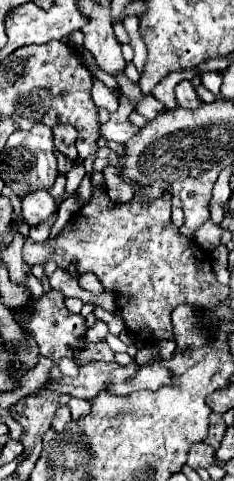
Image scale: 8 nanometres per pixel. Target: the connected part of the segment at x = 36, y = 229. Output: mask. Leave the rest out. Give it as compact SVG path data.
M58 212L54 214L54 218L50 218L48 222L42 222L40 226L30 226L30 238L32 240L36 240L36 242L42 242L42 240L46 240L48 236L50 236L50 232L52 232L52 226L54 226L54 222L58 220Z

